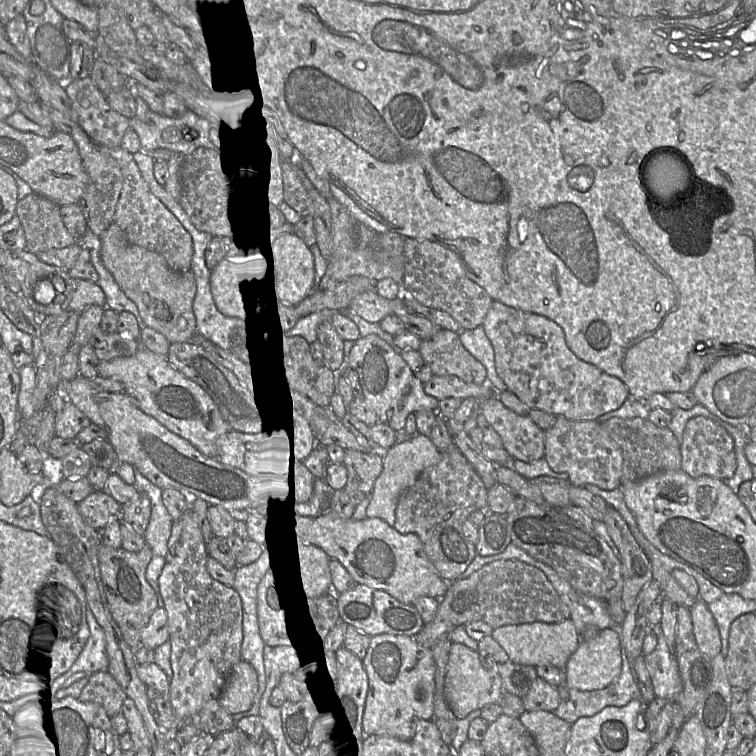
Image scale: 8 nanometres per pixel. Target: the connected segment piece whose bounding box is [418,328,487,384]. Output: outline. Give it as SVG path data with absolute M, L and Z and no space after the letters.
M440 328L432 337L422 340L418 352L433 375L456 376L474 384L487 382L485 366L464 348L457 332Z

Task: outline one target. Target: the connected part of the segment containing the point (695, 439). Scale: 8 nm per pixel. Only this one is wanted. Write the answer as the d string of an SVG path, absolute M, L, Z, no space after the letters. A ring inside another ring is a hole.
M703 416L688 420L680 442L681 467L691 477L710 476L719 480L731 478L736 469L734 442L728 432Z

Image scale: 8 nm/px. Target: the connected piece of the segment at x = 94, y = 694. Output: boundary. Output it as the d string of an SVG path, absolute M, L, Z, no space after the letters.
M97 672L90 676L78 699L93 702L101 706L109 717L122 712L127 698L120 685L107 672Z

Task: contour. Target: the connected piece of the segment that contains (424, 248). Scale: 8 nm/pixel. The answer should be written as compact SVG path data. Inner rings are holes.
M406 238L404 243L404 276L402 293L407 292L419 303L443 310L451 315L462 329L483 324L493 299L477 283L469 279L459 255L439 243Z

